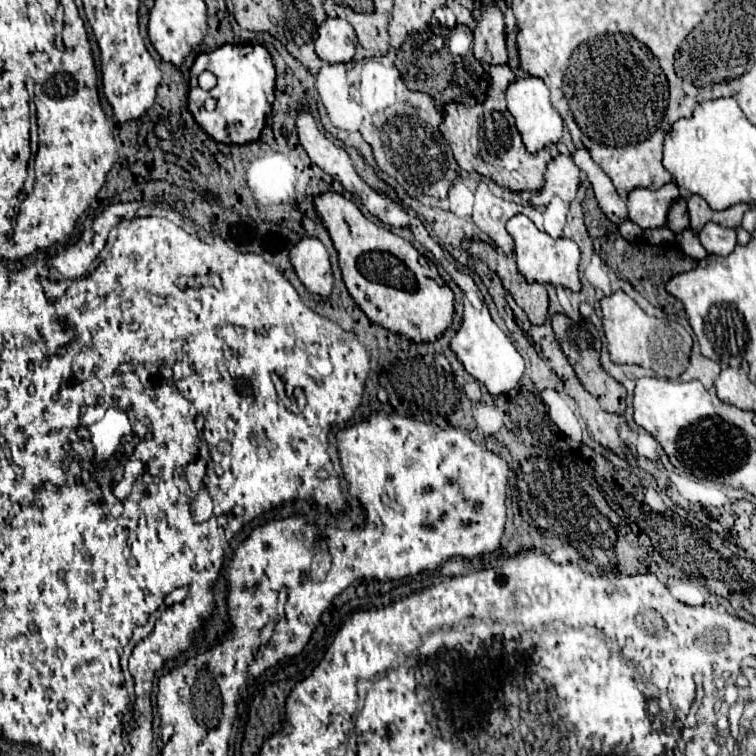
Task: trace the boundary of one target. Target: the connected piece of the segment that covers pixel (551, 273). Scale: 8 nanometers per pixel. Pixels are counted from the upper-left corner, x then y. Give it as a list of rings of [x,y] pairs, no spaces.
[[[515,214],[507,222],[507,232],[515,240],[515,256],[517,256],[517,266],[521,268],[521,274],[529,282],[541,282],[541,284],[553,284],[553,286],[563,286],[573,292],[581,290],[579,282],[579,260],[581,252],[579,246],[569,240],[569,238],[551,238],[547,232],[537,230],[537,226],[523,214]]]

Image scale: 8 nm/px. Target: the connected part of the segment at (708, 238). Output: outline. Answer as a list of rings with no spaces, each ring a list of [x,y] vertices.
[[[709,222],[699,232],[699,240],[701,240],[703,248],[707,250],[707,254],[729,256],[729,252],[733,252],[733,248],[737,244],[737,230]]]

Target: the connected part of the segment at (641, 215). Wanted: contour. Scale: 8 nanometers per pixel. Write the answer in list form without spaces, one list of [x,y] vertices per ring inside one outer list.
[[[669,182],[657,190],[635,188],[627,200],[629,220],[641,228],[663,228],[667,224],[667,212],[671,204],[679,200],[681,194],[683,192],[675,182]]]

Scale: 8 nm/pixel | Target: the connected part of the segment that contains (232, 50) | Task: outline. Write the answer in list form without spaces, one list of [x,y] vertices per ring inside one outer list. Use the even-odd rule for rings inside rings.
[[[225,44],[209,54],[197,56],[191,66],[191,90],[189,90],[189,110],[197,124],[217,142],[223,144],[249,144],[259,140],[259,134],[267,122],[275,100],[275,66],[269,50],[265,46],[237,46]],[[201,72],[213,72],[217,76],[217,86],[209,92],[201,90],[197,76]],[[215,98],[217,108],[213,112],[205,110],[205,100]]]

